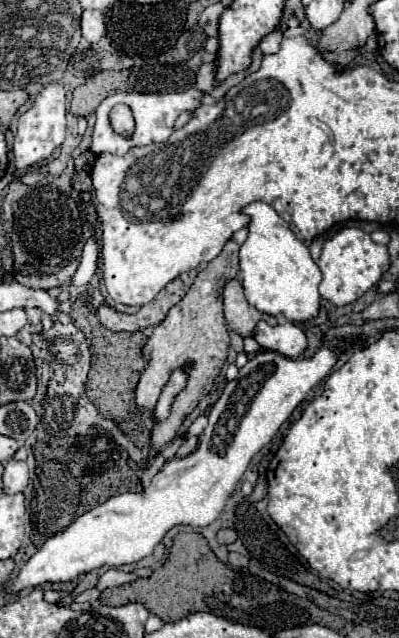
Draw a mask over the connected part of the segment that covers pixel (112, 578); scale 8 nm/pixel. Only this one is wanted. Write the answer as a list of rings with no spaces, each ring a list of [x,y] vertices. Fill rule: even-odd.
[[[108,570],[106,574],[102,574],[100,582],[98,582],[98,590],[106,590],[106,588],[112,588],[112,586],[120,586],[120,584],[128,584],[128,582],[134,582],[138,576],[134,572],[126,574],[126,572],[120,572],[120,570]]]

